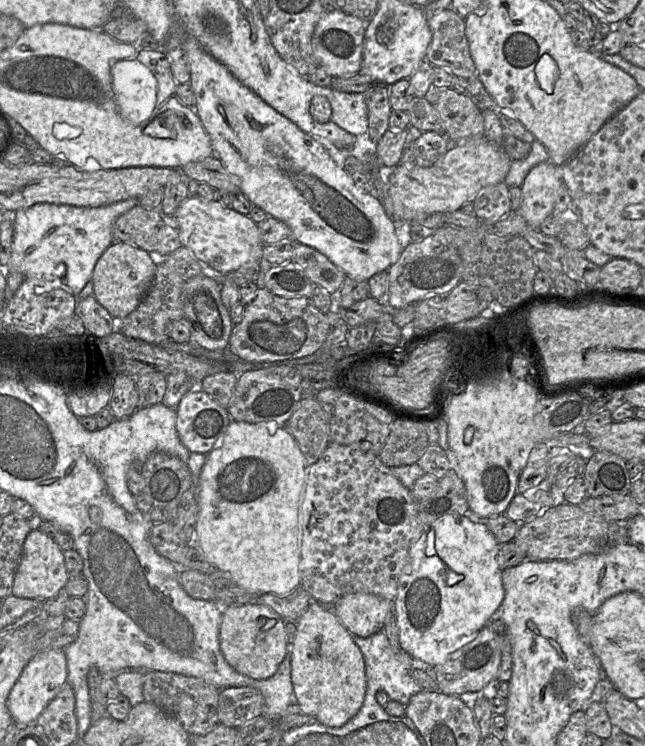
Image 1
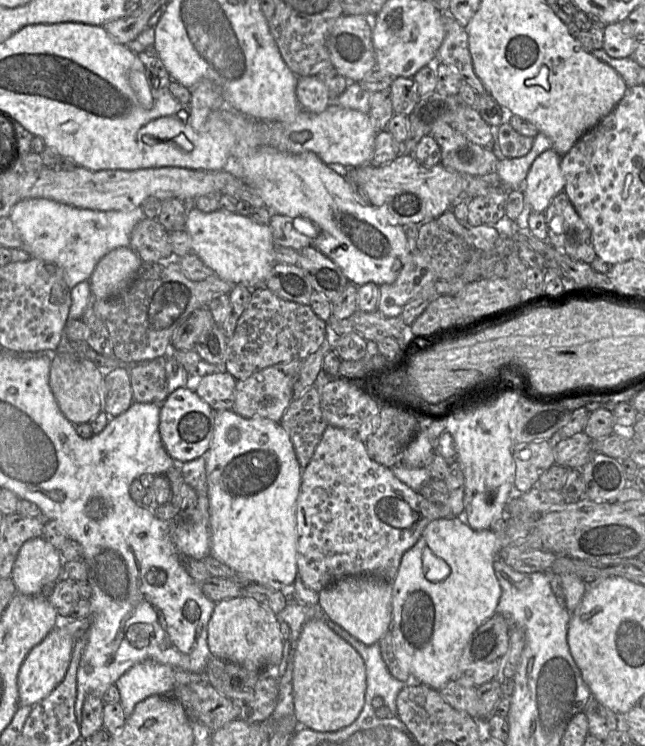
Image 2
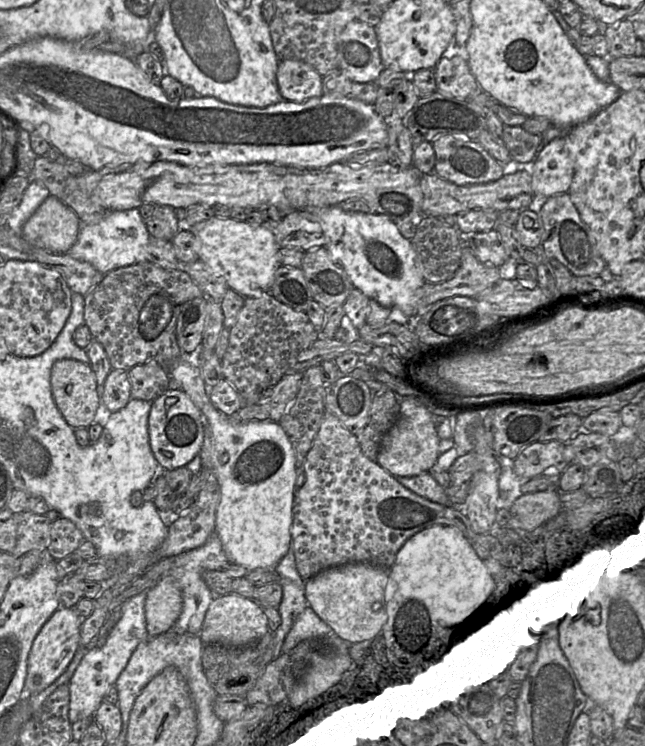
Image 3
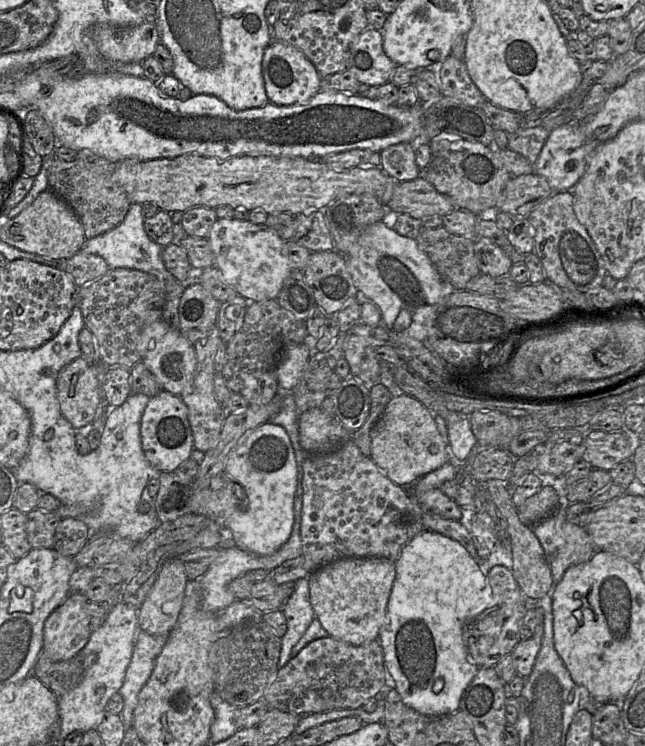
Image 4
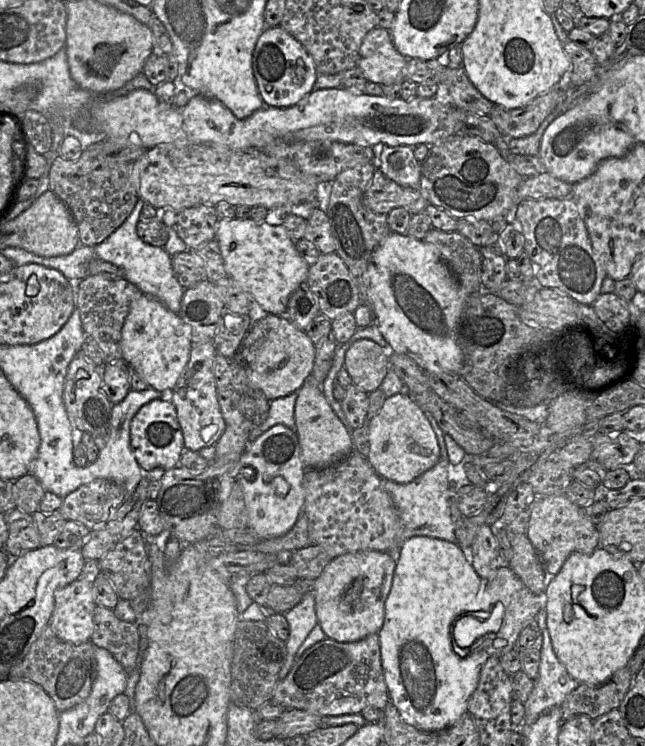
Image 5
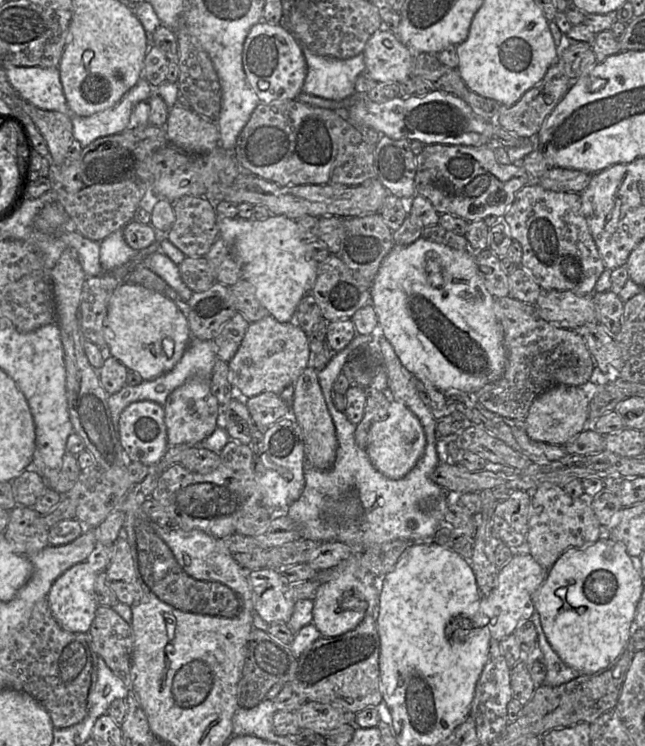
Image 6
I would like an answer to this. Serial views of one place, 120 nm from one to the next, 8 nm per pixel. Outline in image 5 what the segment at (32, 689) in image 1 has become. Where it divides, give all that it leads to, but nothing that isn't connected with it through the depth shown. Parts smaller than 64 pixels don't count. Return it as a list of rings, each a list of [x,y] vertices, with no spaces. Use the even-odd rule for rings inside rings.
[[[77,579],[56,592],[49,627],[64,642],[88,642],[94,630],[95,607],[92,583]]]

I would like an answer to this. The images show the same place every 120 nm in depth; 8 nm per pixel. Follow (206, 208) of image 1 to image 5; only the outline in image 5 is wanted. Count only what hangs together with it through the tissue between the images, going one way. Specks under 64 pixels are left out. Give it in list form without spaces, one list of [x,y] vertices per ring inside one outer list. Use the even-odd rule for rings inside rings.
[[[218,219],[215,239],[220,247],[227,276],[257,302],[257,309],[267,314],[286,316],[289,296],[302,282],[307,281],[310,266],[297,252],[295,241],[289,237],[285,227],[252,219]]]

